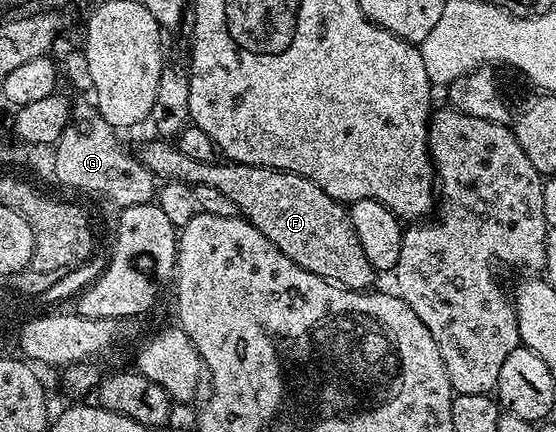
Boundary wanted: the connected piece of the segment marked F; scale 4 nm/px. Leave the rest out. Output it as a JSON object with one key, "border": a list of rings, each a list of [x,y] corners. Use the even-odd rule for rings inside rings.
{"border":[[[166,139],[153,140],[140,153],[140,160],[153,171],[159,182],[182,181],[191,187],[216,187],[216,191],[236,203],[239,214],[250,221],[260,235],[284,251],[292,263],[304,267],[304,271],[312,271],[312,275],[320,275],[325,281],[332,281],[345,289],[366,291],[373,286],[370,284],[376,277],[376,271],[361,250],[356,231],[352,231],[347,206],[332,199],[332,195],[325,193],[312,179],[304,179],[304,175],[283,169],[265,169],[262,165],[236,165],[218,159],[188,159],[177,144]]]}

